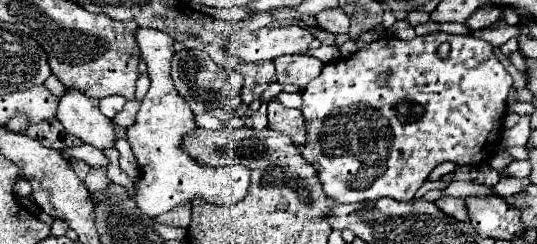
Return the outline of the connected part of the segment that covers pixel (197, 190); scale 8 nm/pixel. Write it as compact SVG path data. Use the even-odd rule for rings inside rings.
M138 27L136 43L140 47L140 57L148 65L150 77L150 89L140 103L136 123L128 127L128 143L142 173L142 183L136 189L140 211L150 217L158 217L178 205L192 205L196 199L228 207L242 201L248 191L258 191L258 169L250 171L242 165L204 167L182 149L182 141L196 129L196 121L188 103L174 89L174 81L170 77L174 39L158 29Z

